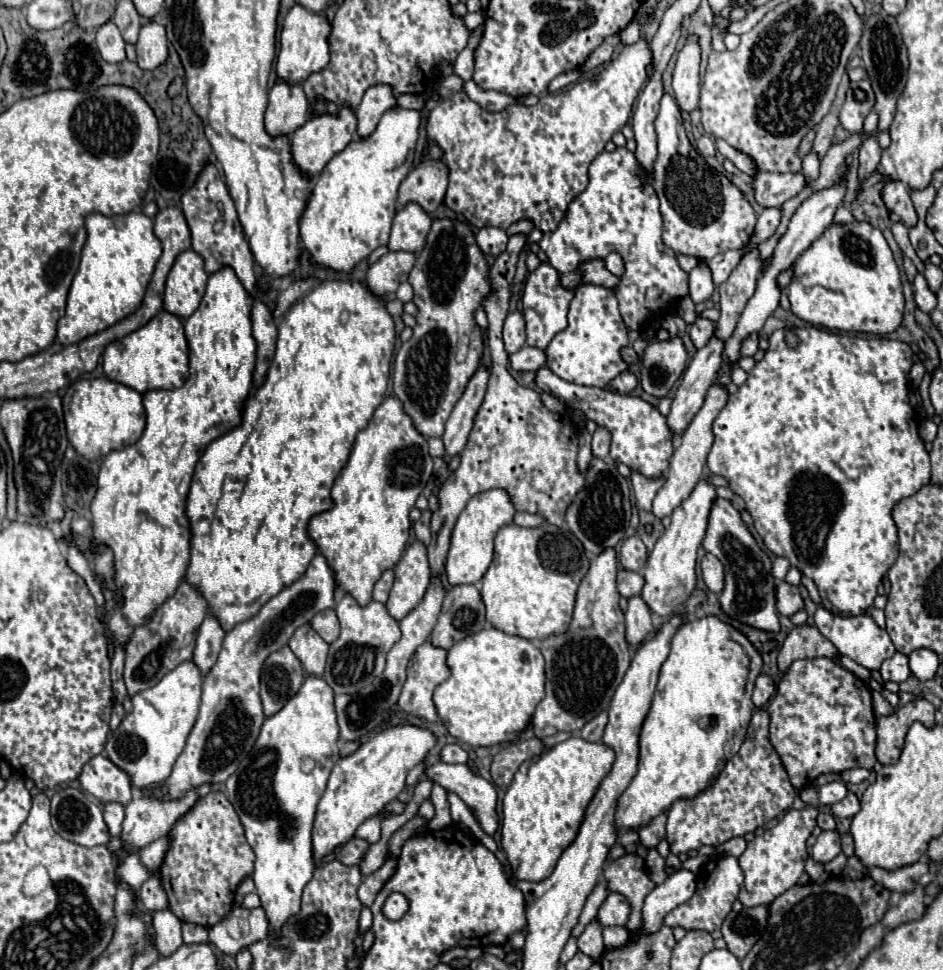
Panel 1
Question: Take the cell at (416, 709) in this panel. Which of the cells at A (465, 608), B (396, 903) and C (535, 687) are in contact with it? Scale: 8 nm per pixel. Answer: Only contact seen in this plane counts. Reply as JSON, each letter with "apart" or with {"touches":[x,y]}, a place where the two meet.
{"A":{"touches":[436,646]},"B":"apart","C":{"touches":[438,685]}}

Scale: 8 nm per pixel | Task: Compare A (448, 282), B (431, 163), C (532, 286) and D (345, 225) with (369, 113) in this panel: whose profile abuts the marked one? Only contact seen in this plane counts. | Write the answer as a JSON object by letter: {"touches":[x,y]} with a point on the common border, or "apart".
{"A":"apart","B":"apart","C":"apart","D":{"touches":[377,125]}}

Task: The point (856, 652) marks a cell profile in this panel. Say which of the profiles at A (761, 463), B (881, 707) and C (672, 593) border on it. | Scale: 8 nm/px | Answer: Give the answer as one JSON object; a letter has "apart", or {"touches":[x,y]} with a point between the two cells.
{"A":{"touches":[841,615]},"B":"apart","C":"apart"}

